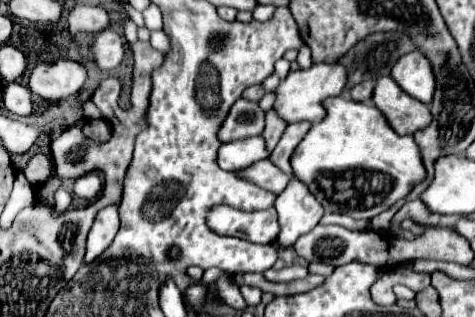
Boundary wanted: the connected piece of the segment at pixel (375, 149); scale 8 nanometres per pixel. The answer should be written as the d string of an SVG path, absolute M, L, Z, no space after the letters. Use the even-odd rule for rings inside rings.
M341 95L325 99L323 107L325 117L315 123L295 147L291 169L295 179L309 187L327 213L373 219L425 179L425 169L413 135L397 135L377 107L355 103ZM319 175L331 177L331 183L319 183Z

